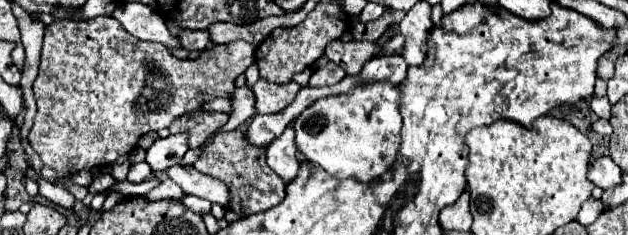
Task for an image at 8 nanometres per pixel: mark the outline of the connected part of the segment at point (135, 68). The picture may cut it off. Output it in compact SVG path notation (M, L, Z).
M95 17L81 23L71 19L55 21L45 27L39 75L33 83L37 115L27 139L41 155L43 165L55 169L63 177L71 177L83 169L89 171L93 167L113 165L119 155L127 155L135 149L141 135L169 127L173 119L197 111L215 97L229 99L235 91L235 79L245 73L253 61L255 47L245 41L213 45L195 61L179 61L169 55L165 45L135 39L113 17Z

